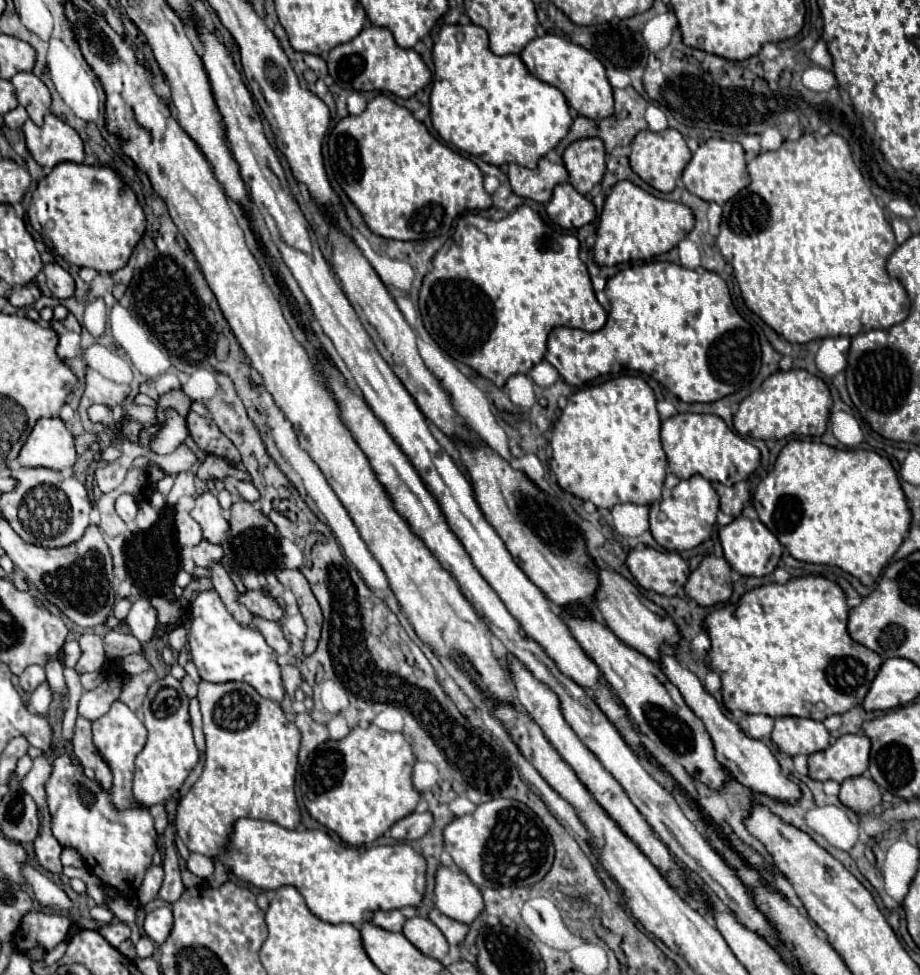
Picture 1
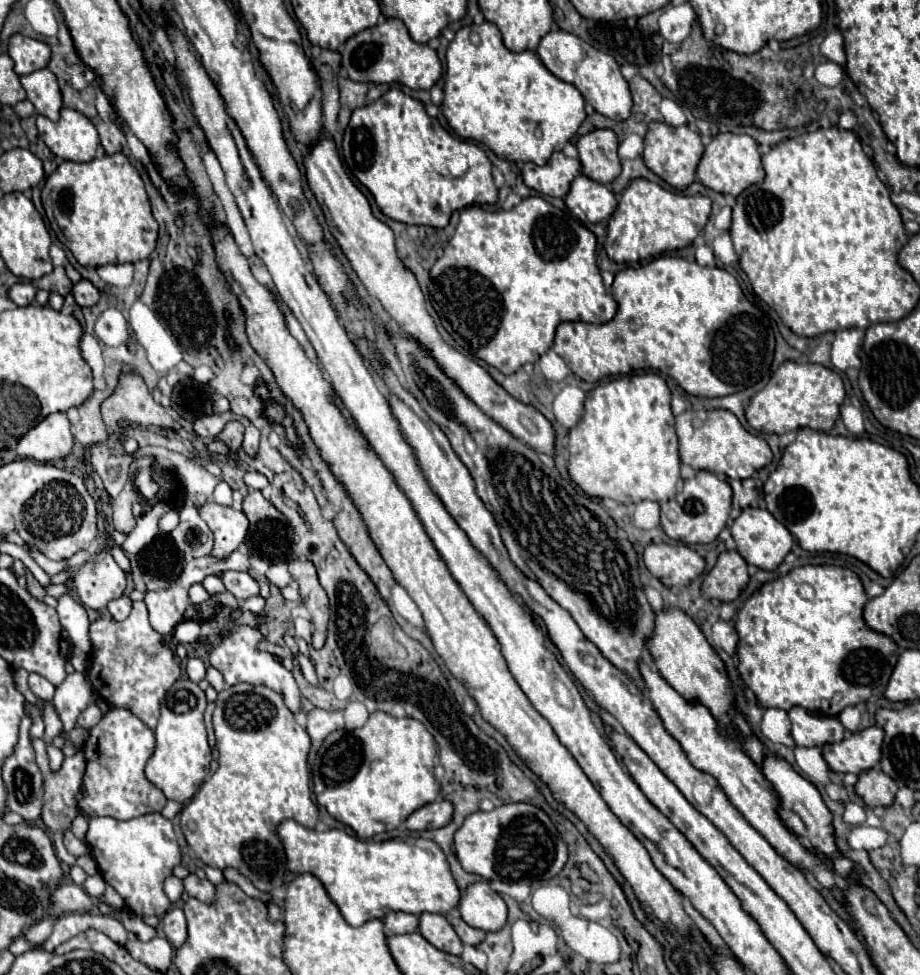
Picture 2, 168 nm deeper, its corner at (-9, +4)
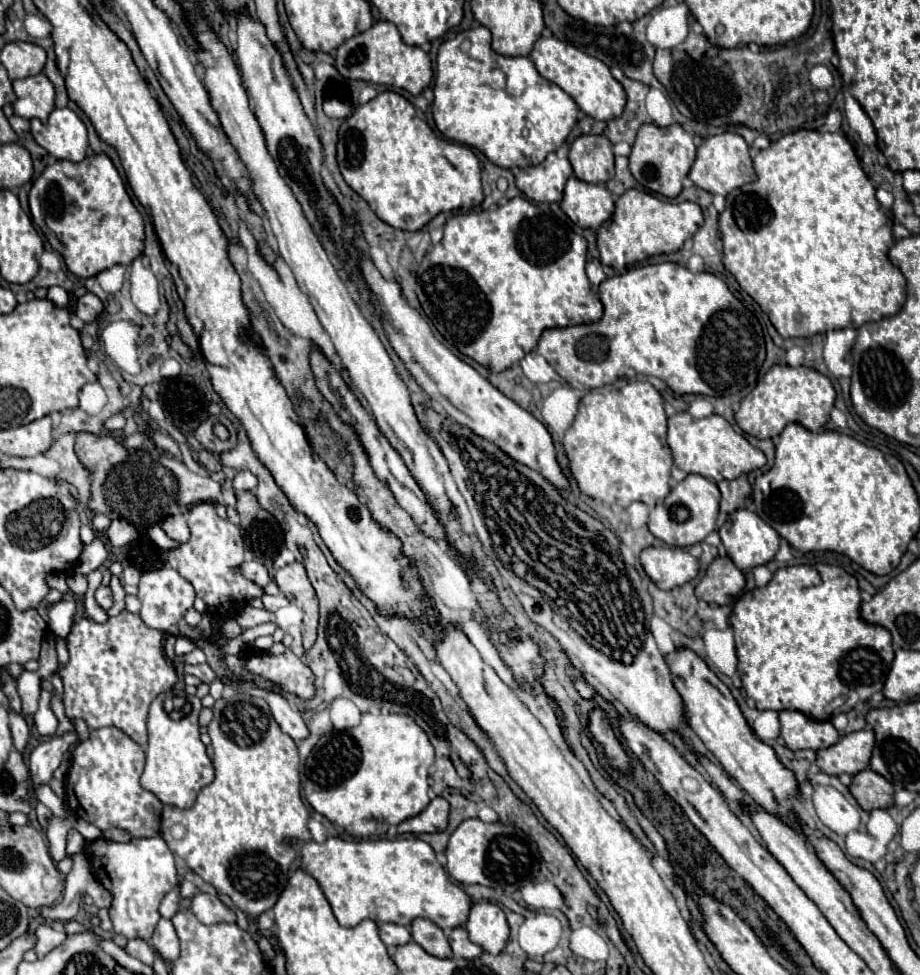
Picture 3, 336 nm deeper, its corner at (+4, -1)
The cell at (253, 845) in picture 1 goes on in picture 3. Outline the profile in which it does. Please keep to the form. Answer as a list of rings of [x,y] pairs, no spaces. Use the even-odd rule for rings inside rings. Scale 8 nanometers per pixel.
[[[330,837],[324,843],[292,843],[302,857],[304,869],[320,883],[342,927],[354,927],[364,919],[372,919],[378,925],[412,925],[414,919],[424,917],[440,929],[452,931],[468,921],[472,907],[470,895],[450,881],[434,849],[422,839],[344,841]]]

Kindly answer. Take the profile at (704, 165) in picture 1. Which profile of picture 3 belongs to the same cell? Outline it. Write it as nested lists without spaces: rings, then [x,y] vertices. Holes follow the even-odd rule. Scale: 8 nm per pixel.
[[[722,133],[722,135],[706,137],[704,143],[698,147],[698,157],[696,157],[688,177],[692,179],[692,183],[696,187],[710,191],[710,193],[720,193],[726,197],[732,189],[742,187],[756,179],[752,159],[748,153],[748,143],[736,133]]]

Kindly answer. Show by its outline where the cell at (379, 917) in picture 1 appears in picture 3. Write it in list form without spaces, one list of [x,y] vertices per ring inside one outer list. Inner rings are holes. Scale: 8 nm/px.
[[[384,923],[384,925],[380,925],[380,939],[384,941],[386,947],[394,949],[394,947],[406,945],[412,939],[412,935],[410,935],[410,931],[404,925]]]

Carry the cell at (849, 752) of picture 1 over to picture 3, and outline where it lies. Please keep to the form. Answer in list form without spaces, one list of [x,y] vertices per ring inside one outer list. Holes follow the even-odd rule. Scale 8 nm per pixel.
[[[870,727],[852,731],[828,749],[816,751],[816,765],[828,775],[856,775],[870,765],[874,749],[874,731]]]

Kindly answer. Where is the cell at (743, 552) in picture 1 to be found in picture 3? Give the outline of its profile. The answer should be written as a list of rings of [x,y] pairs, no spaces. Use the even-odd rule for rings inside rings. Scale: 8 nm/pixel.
[[[748,509],[734,511],[718,533],[738,569],[752,569],[772,561],[780,545],[780,535]]]

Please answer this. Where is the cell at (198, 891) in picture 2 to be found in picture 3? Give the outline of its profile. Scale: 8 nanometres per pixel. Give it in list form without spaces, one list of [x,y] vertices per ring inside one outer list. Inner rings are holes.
[[[200,893],[200,895],[192,897],[192,911],[206,925],[236,923],[236,919],[238,919],[236,911],[232,907],[224,905],[216,895],[208,895],[208,893]]]

